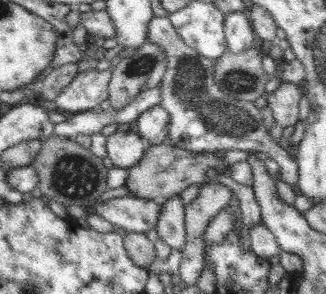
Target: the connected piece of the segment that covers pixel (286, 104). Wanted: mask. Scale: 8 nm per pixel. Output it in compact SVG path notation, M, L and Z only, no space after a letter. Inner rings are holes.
M288 81L282 82L279 88L265 96L274 119L284 126L284 129L299 121L298 105L303 96L301 86Z

